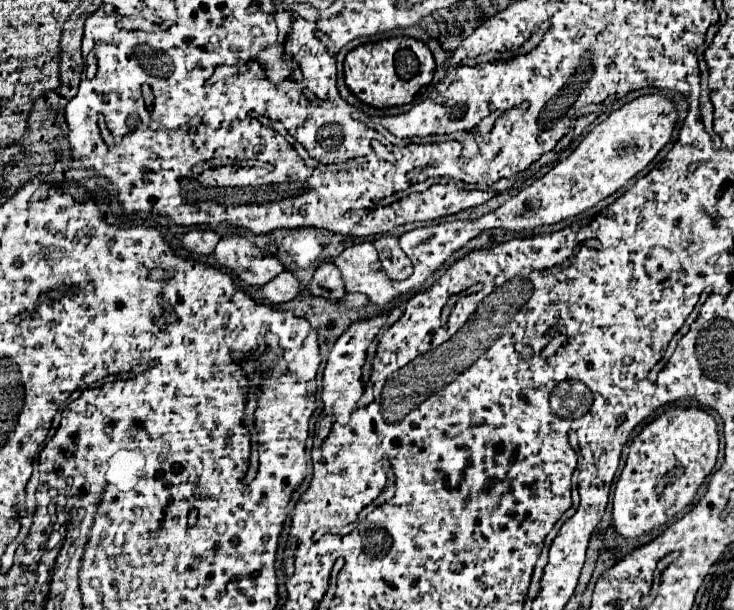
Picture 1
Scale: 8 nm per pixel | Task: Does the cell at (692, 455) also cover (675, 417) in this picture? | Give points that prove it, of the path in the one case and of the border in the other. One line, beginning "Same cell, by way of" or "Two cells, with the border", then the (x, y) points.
Same cell, by way of (696, 451)

